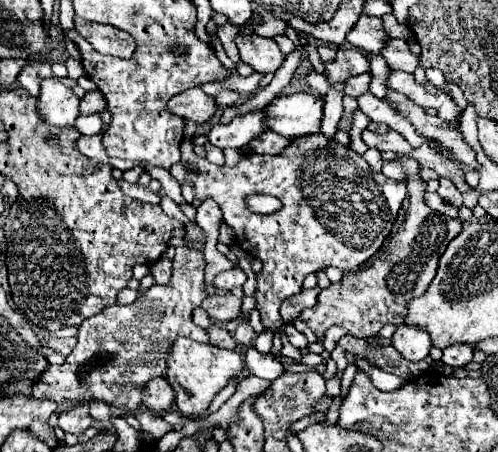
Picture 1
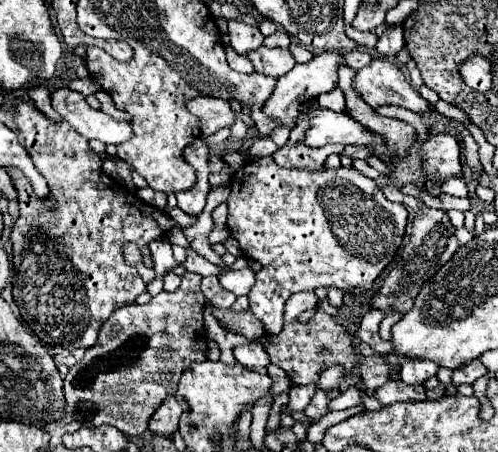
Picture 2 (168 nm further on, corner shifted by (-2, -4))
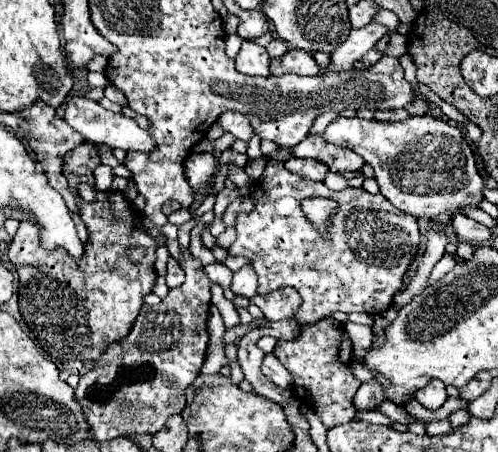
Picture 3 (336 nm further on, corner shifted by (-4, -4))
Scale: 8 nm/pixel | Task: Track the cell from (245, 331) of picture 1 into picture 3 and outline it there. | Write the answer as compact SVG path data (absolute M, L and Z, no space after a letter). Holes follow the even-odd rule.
M267 353L263 357L263 363L261 363L261 373L273 381L275 385L283 387L283 389L291 389L293 387L293 379L289 375L289 371L281 365L281 361L273 355L273 353Z

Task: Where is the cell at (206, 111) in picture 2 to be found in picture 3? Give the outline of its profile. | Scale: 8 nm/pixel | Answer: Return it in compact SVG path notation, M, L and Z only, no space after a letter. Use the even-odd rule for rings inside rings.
M223 111L219 117L217 117L217 125L229 133L233 133L237 139L243 139L243 141L249 141L251 135L253 135L253 129L249 125L249 119L243 117L241 113L237 111Z

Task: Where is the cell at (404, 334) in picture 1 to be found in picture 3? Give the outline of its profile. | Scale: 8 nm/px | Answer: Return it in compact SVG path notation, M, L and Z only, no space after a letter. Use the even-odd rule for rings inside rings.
M429 381L423 389L419 389L417 393L415 393L415 397L417 397L417 401L425 407L425 409L431 409L431 411L435 411L435 409L439 409L443 403L445 403L445 399L447 399L447 393L445 393L445 383L443 381Z

